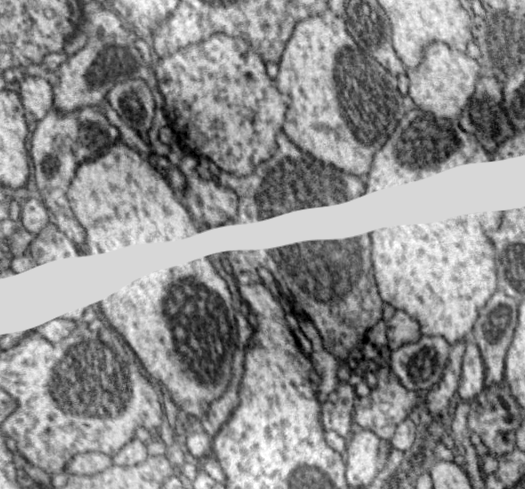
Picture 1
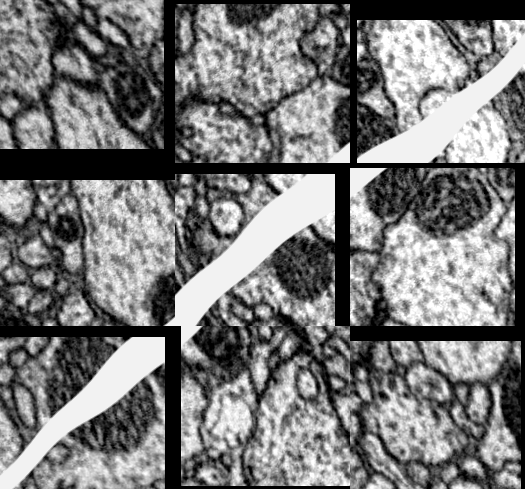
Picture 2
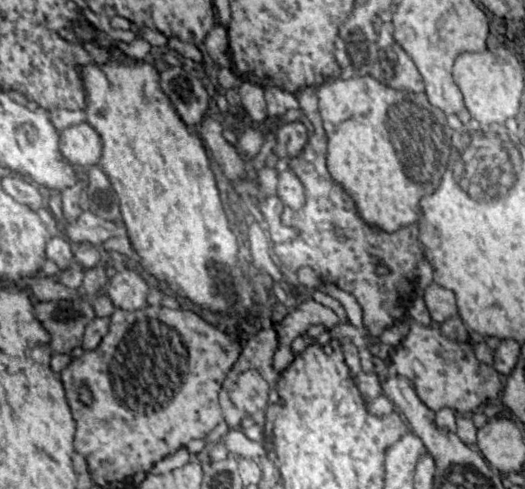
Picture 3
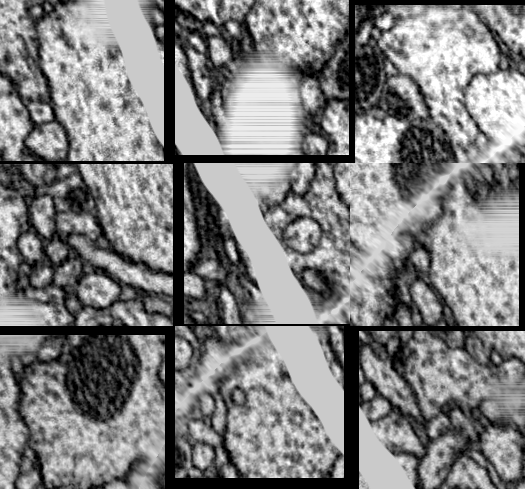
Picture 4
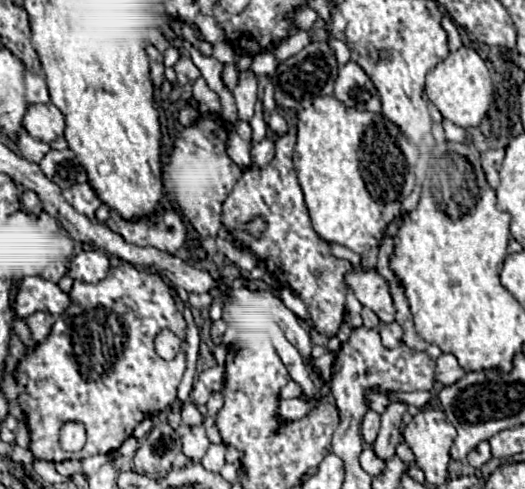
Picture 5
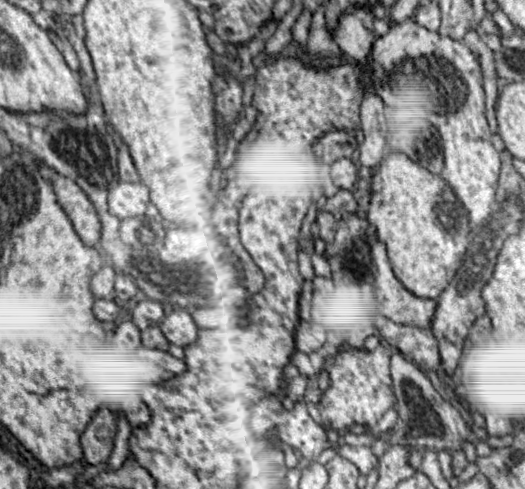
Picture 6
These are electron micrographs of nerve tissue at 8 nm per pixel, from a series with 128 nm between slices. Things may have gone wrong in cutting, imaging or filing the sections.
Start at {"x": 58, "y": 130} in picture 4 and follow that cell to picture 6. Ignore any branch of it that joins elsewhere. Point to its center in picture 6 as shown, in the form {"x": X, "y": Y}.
{"x": 126, "y": 200}

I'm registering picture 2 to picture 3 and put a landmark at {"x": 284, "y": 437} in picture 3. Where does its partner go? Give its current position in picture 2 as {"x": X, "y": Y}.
{"x": 262, "y": 469}

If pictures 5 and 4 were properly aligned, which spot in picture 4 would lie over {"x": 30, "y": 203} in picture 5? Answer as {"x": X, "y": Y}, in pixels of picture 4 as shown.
{"x": 42, "y": 228}

